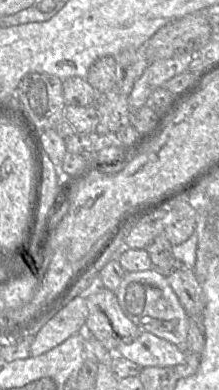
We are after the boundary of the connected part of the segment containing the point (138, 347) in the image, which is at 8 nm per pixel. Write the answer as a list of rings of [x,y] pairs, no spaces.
[[[141,331],[130,343],[122,343],[114,354],[118,354],[145,367],[174,367],[184,359],[184,349],[154,334]]]

